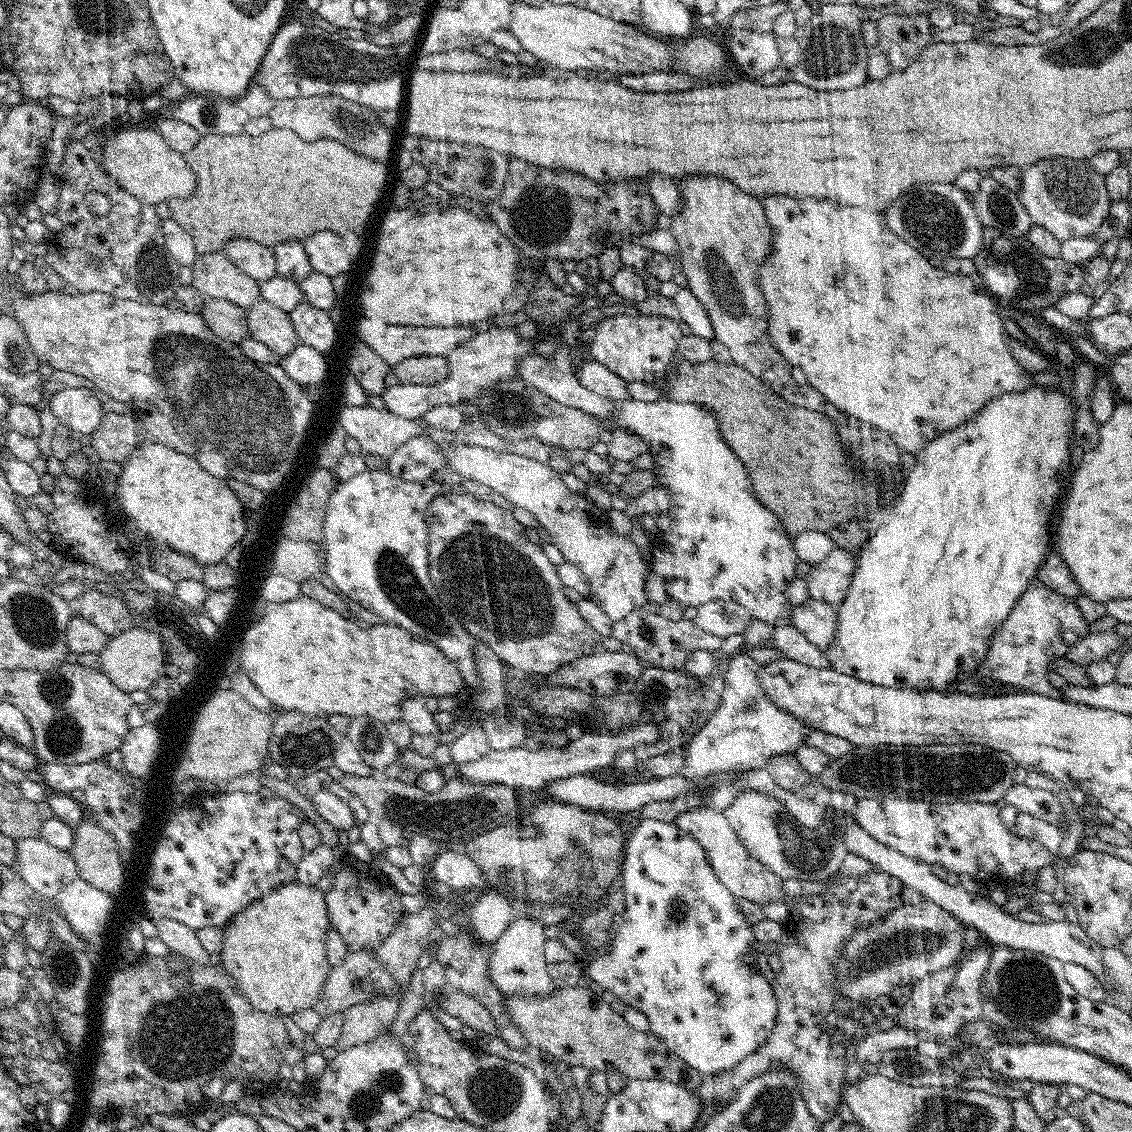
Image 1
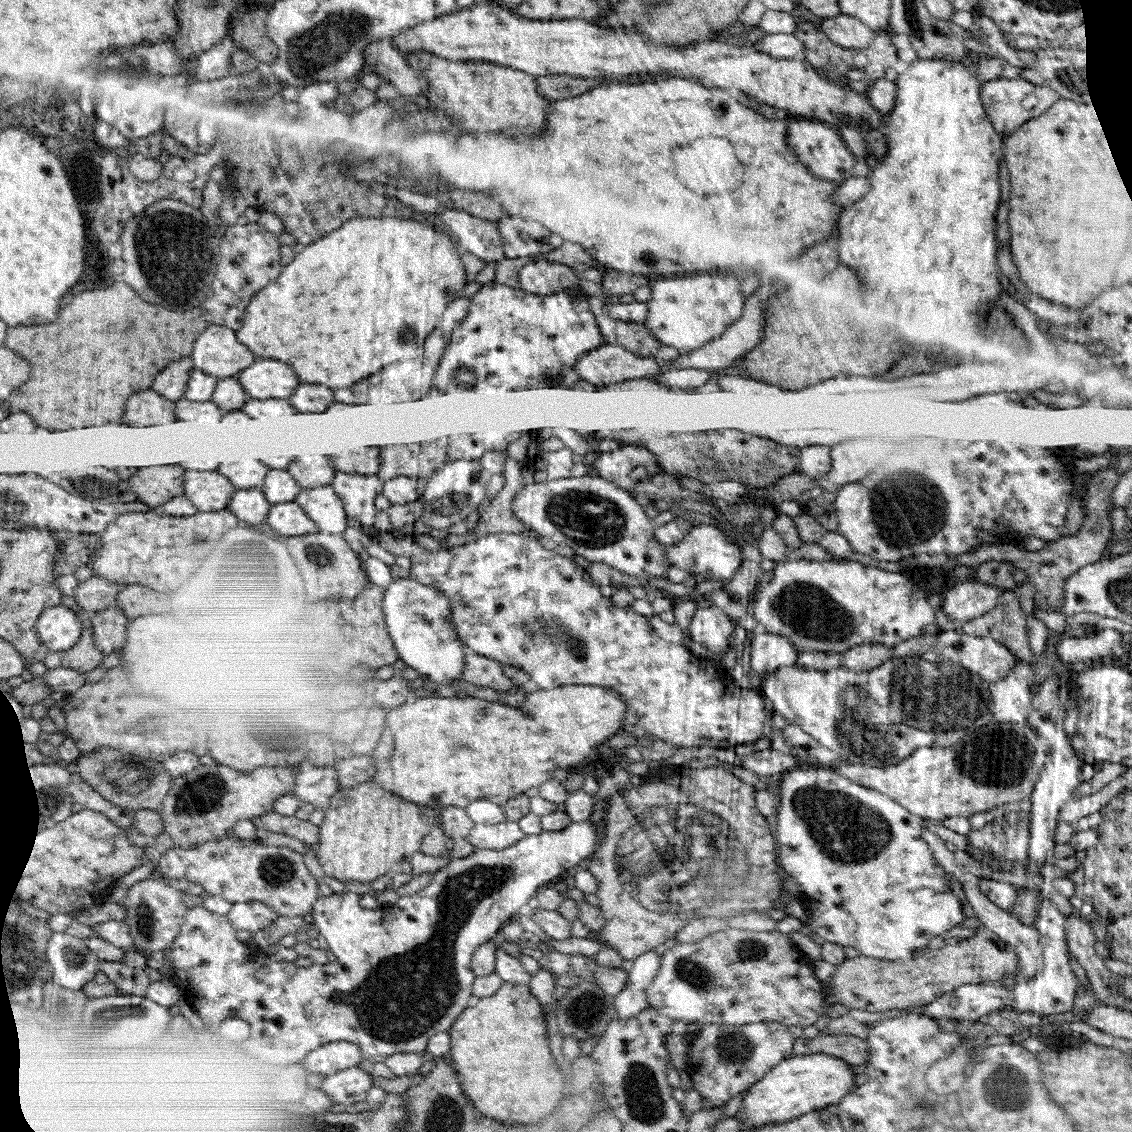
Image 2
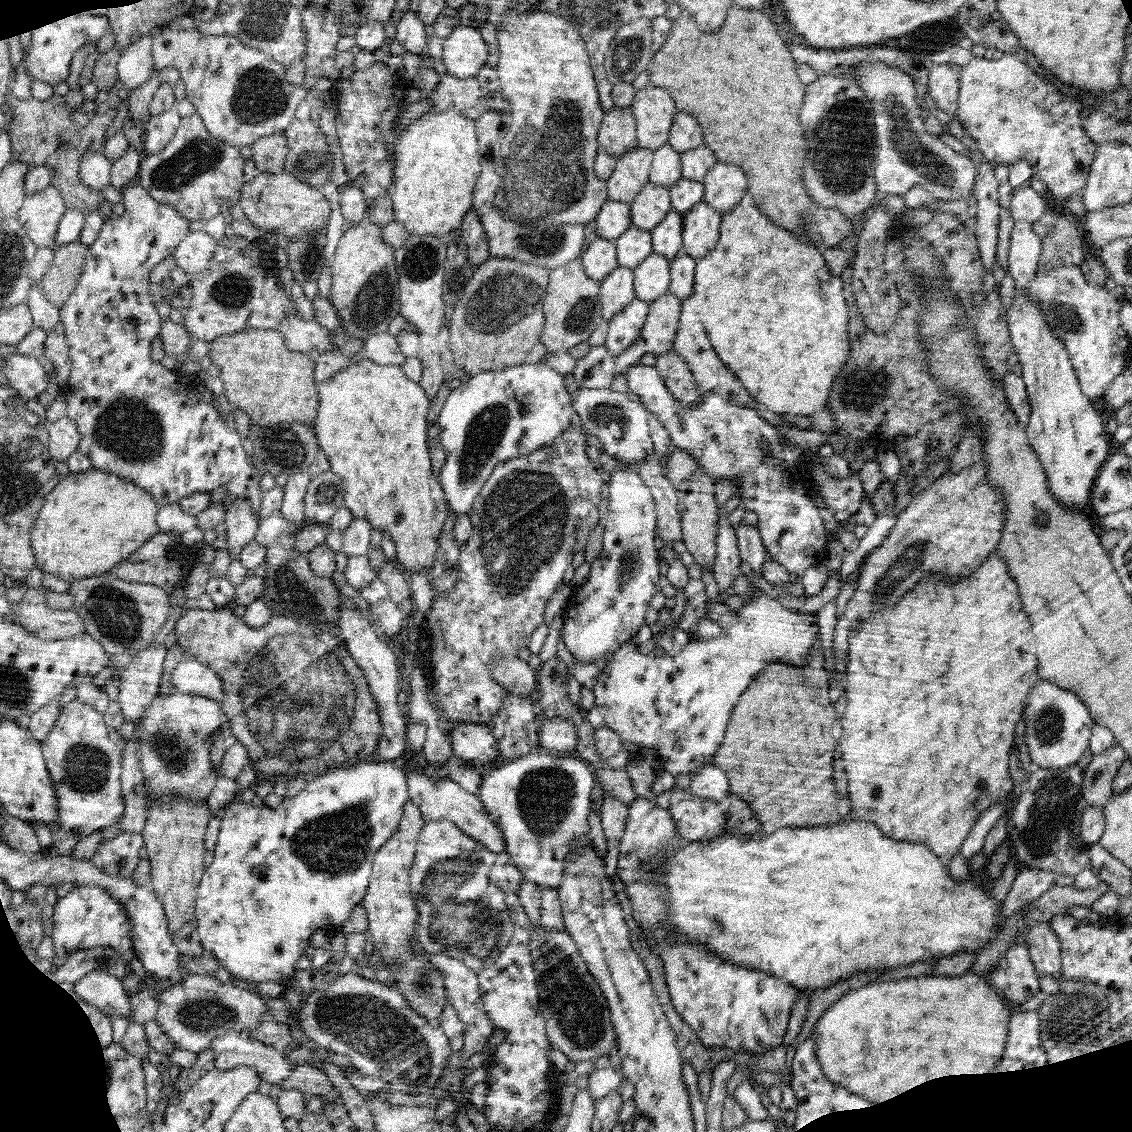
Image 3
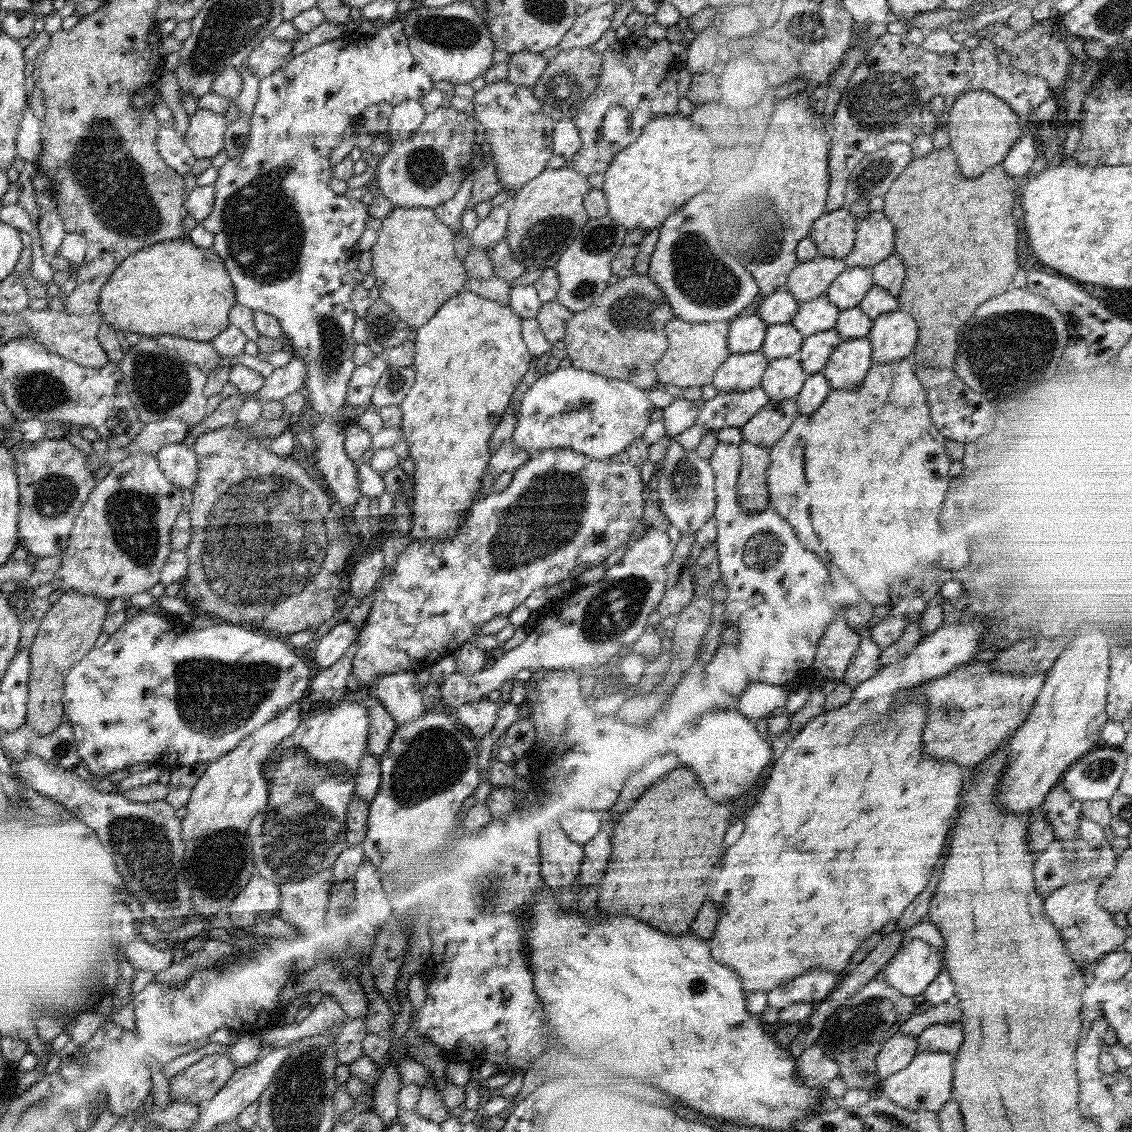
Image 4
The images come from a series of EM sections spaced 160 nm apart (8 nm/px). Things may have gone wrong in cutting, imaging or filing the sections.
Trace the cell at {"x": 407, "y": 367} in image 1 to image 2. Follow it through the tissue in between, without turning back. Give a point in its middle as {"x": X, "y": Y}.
{"x": 421, "y": 460}

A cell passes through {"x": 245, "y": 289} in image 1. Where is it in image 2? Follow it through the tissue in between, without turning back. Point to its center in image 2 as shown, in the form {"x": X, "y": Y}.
{"x": 148, "y": 410}

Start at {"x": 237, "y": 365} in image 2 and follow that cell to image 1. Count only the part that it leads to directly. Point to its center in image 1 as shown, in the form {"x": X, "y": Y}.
{"x": 326, "y": 256}

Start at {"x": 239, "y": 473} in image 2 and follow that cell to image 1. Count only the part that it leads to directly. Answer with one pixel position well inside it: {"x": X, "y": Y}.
{"x": 312, "y": 327}

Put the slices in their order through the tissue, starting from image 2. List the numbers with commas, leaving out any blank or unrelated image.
2, 4, 3, 1

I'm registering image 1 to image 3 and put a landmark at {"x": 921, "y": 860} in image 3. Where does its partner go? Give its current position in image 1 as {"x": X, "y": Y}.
{"x": 992, "y": 398}

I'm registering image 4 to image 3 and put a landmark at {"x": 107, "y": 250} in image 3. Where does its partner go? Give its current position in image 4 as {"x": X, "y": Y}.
{"x": 331, "y": 62}

